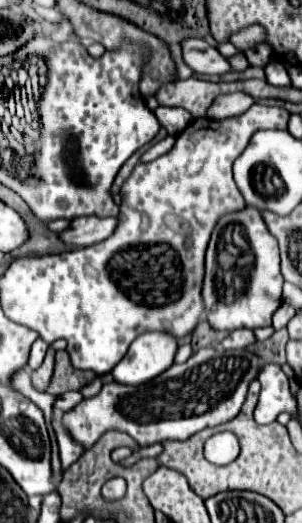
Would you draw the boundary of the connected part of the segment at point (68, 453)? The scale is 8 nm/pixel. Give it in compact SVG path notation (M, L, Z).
M53 413L53 429L57 433L59 453L61 453L61 469L64 472L69 465L73 465L83 455L83 447L77 445L77 443L73 443L73 439L69 437L69 433L61 425L61 415L63 413Z

